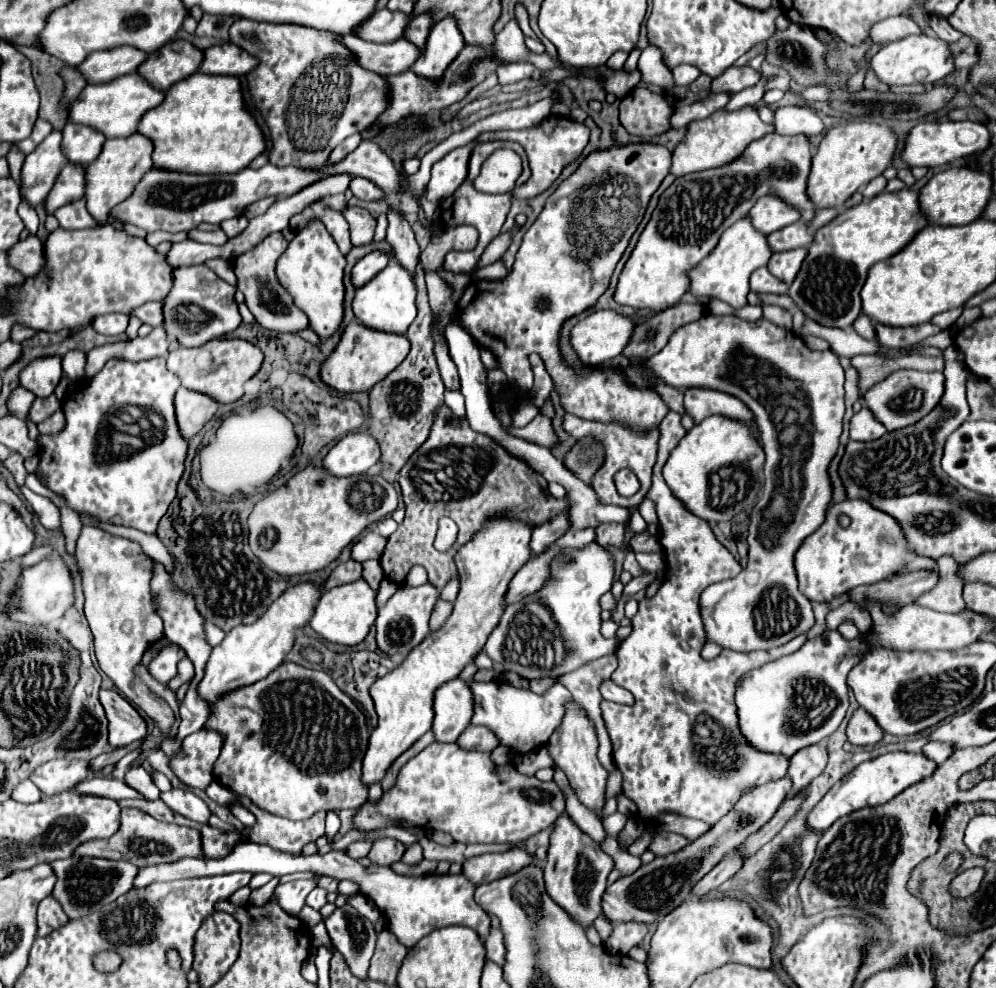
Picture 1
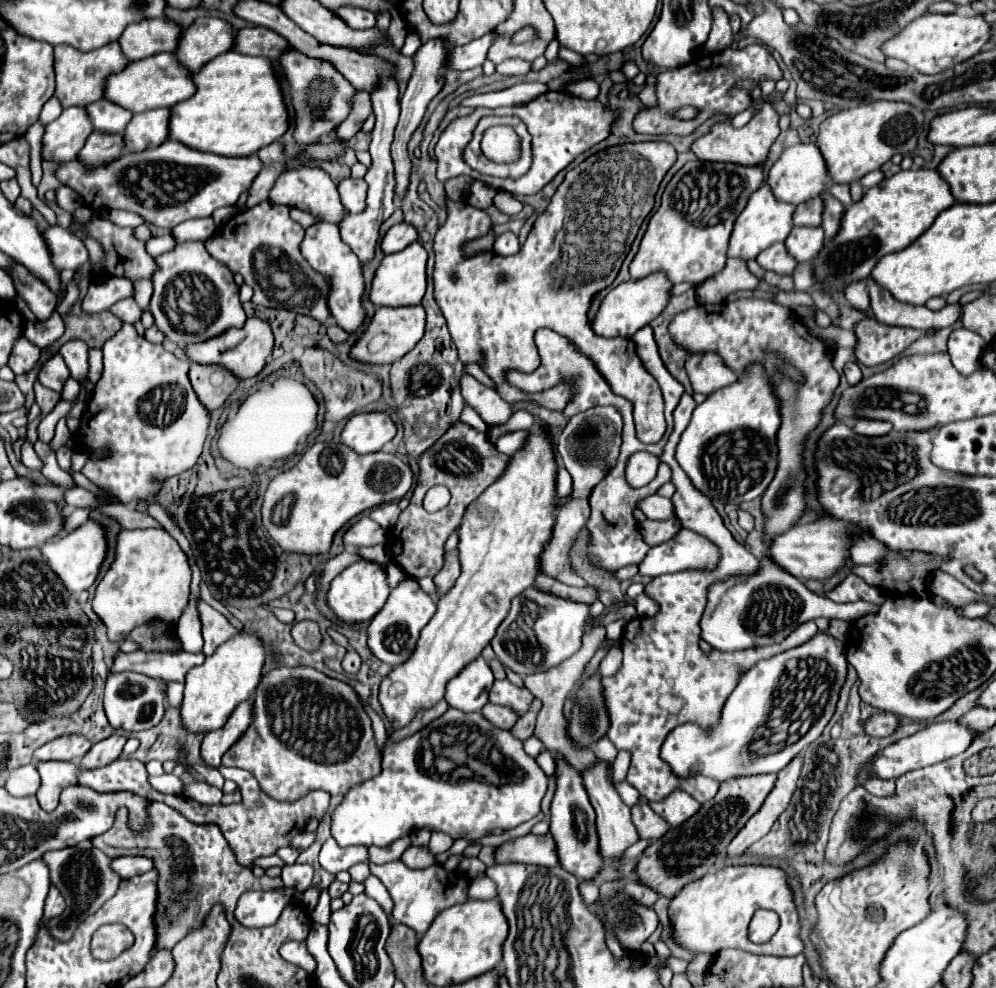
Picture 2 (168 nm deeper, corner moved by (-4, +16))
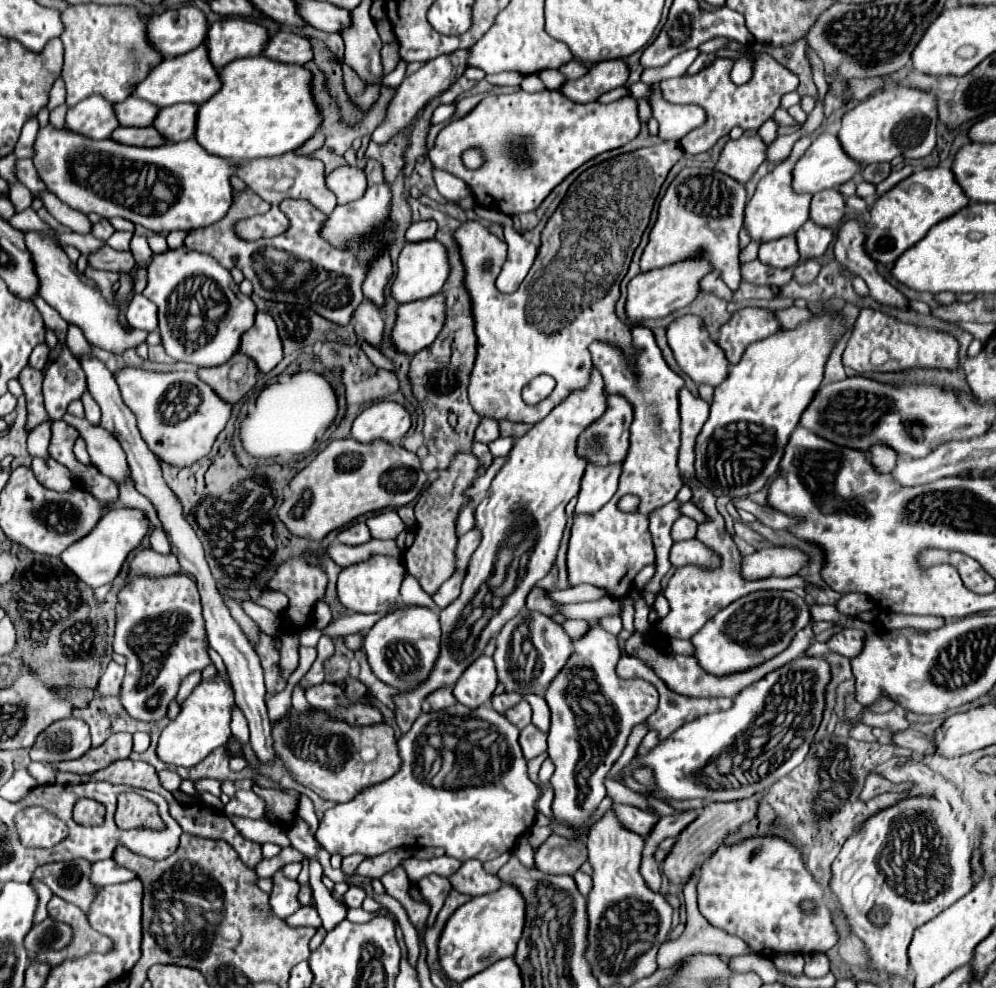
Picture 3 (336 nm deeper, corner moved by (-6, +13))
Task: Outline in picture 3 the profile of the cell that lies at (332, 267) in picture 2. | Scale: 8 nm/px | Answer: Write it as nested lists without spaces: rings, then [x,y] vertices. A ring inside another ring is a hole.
[[[362,301],[352,317],[352,325],[354,331],[358,335],[358,339],[372,343],[374,347],[382,341],[382,331],[384,331],[384,321],[382,315],[378,311],[378,307],[370,301]]]

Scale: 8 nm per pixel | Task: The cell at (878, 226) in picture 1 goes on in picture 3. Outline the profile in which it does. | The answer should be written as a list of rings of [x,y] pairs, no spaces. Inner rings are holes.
[[[932,167],[912,173],[908,179],[900,181],[896,187],[880,195],[870,205],[870,219],[866,223],[866,243],[864,249],[870,259],[878,265],[892,265],[906,249],[916,245],[932,225],[954,215],[970,201],[960,191],[954,173],[946,167]]]

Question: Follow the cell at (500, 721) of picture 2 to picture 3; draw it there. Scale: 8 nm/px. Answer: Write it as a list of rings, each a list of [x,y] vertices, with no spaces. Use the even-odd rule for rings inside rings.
[[[522,699],[518,705],[514,705],[512,709],[508,709],[506,713],[504,713],[504,717],[514,725],[514,727],[518,727],[518,729],[524,729],[528,723],[530,723],[530,717],[532,717],[532,709],[530,709],[530,705]]]

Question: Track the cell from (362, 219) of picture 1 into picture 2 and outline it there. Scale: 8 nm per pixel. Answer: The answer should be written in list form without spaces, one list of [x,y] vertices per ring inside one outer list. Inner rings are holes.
[[[344,178],[338,182],[338,194],[340,202],[344,202],[344,208],[352,214],[362,212],[366,206],[366,182],[358,178]]]

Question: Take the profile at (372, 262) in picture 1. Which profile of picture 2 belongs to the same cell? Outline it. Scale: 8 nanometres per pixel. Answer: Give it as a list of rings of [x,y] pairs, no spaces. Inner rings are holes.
[[[402,222],[402,224],[396,224],[396,226],[392,226],[388,230],[388,234],[380,242],[380,248],[386,254],[392,254],[392,252],[404,250],[412,242],[416,242],[416,238],[418,238],[418,230],[414,226],[410,226],[410,224],[406,224],[406,222]]]

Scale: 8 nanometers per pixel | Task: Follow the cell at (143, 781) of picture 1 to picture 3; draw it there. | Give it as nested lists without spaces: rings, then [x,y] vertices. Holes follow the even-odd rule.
[[[158,771],[158,777],[162,787],[168,791],[176,791],[180,787],[180,775],[174,771]]]

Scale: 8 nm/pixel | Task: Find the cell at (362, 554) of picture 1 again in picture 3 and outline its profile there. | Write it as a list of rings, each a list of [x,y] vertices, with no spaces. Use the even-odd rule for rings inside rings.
[[[354,523],[350,527],[346,527],[344,531],[338,533],[338,541],[344,545],[362,545],[366,541],[370,541],[370,529],[366,523]]]

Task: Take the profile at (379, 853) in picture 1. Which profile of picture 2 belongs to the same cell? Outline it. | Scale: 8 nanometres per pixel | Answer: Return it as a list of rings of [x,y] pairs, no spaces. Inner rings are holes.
[[[404,836],[396,842],[392,842],[390,846],[384,846],[384,848],[378,848],[378,846],[370,846],[368,848],[368,856],[374,864],[386,864],[386,862],[392,862],[392,860],[400,860],[402,852],[410,846],[410,836]]]

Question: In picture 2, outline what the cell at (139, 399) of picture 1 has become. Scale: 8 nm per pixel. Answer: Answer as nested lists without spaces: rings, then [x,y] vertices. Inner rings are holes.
[[[122,324],[122,328],[104,344],[102,350],[106,356],[106,366],[80,420],[80,446],[88,452],[100,452],[104,446],[108,446],[110,456],[90,458],[82,468],[82,474],[96,486],[108,488],[114,496],[120,498],[120,502],[142,502],[150,494],[156,494],[162,486],[152,484],[152,478],[164,482],[166,478],[182,474],[196,464],[208,436],[210,412],[204,408],[204,404],[200,404],[188,380],[190,364],[166,352],[162,344],[152,344],[138,336],[132,324]]]

